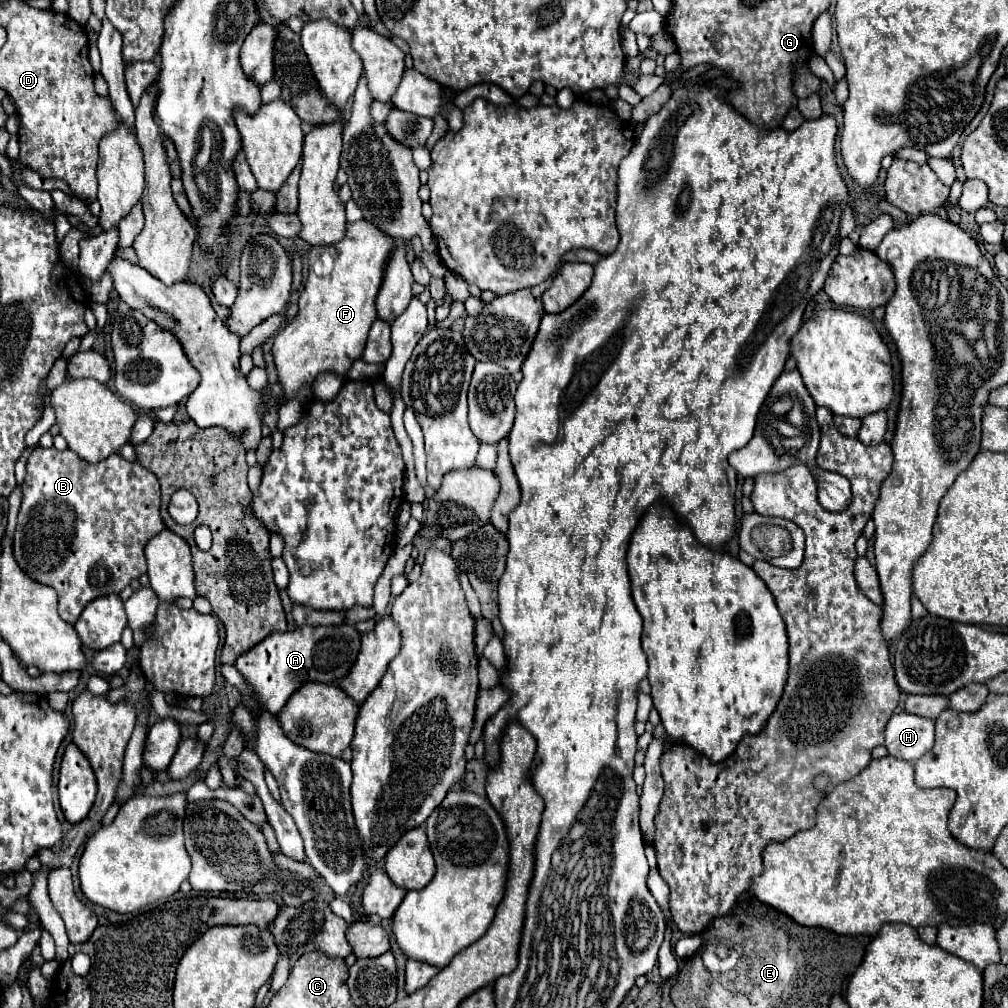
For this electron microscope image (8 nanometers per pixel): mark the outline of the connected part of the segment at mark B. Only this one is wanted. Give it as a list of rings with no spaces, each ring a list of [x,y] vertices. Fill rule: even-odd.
[[[35,447],[35,451],[31,453],[31,457],[27,461],[27,475],[25,475],[25,481],[23,481],[23,487],[21,489],[23,489],[23,501],[21,501],[21,509],[19,509],[15,539],[13,539],[13,547],[15,547],[13,549],[13,557],[15,557],[17,565],[21,567],[21,571],[25,575],[29,575],[33,581],[37,581],[41,585],[49,585],[49,587],[53,587],[57,591],[61,619],[65,619],[67,623],[75,623],[79,619],[83,607],[89,601],[93,601],[97,597],[103,597],[103,595],[109,595],[109,593],[115,593],[117,595],[117,593],[121,593],[121,589],[125,585],[129,585],[131,579],[147,573],[147,563],[145,563],[145,553],[143,553],[145,543],[153,535],[157,535],[159,531],[165,529],[165,525],[161,521],[161,515],[159,515],[159,511],[161,511],[161,491],[159,491],[159,481],[157,481],[155,473],[151,473],[149,469],[143,469],[143,465],[139,465],[137,461],[123,459],[117,453],[111,455],[111,457],[107,457],[107,459],[103,459],[103,461],[99,461],[99,463],[87,463],[79,455],[75,455],[73,451],[69,451],[69,449],[67,451],[57,451],[53,447],[49,447],[49,449]],[[69,507],[71,507],[71,511],[75,515],[75,521],[71,525],[71,529],[69,529]]]

